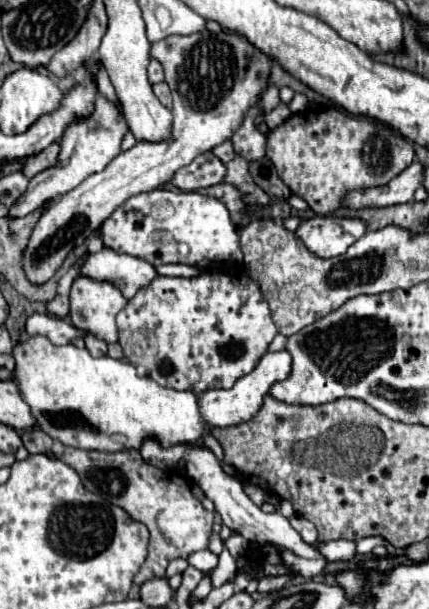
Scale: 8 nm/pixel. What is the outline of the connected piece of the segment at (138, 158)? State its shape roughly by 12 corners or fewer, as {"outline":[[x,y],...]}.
{"outline":[[229,31],[151,45],[171,139],[139,141],[57,197],[23,269],[47,283],[131,195],[227,141],[271,59]]}

